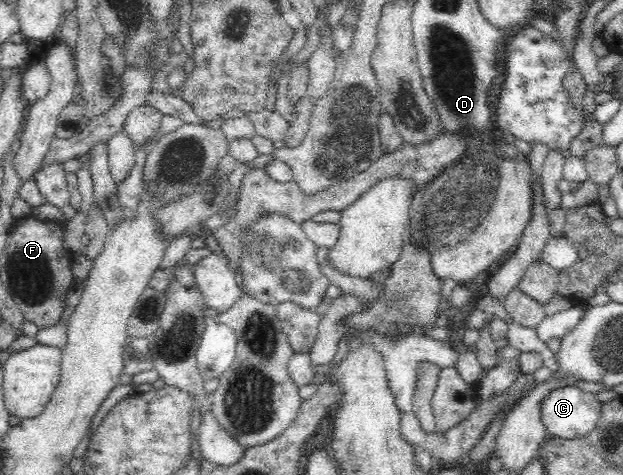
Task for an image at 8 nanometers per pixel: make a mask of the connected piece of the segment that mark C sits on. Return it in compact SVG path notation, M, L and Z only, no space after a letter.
M564 385L550 389L542 399L539 409L541 422L548 434L552 437L560 437L567 442L586 435L594 428L600 418L601 403L594 393L586 392L578 386Z

